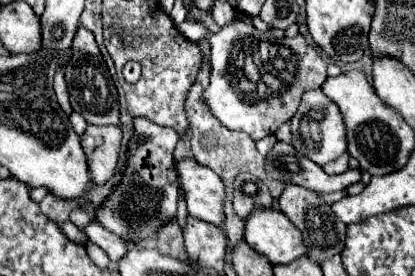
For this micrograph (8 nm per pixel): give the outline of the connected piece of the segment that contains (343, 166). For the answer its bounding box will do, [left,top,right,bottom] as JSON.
[324,153,350,175]

